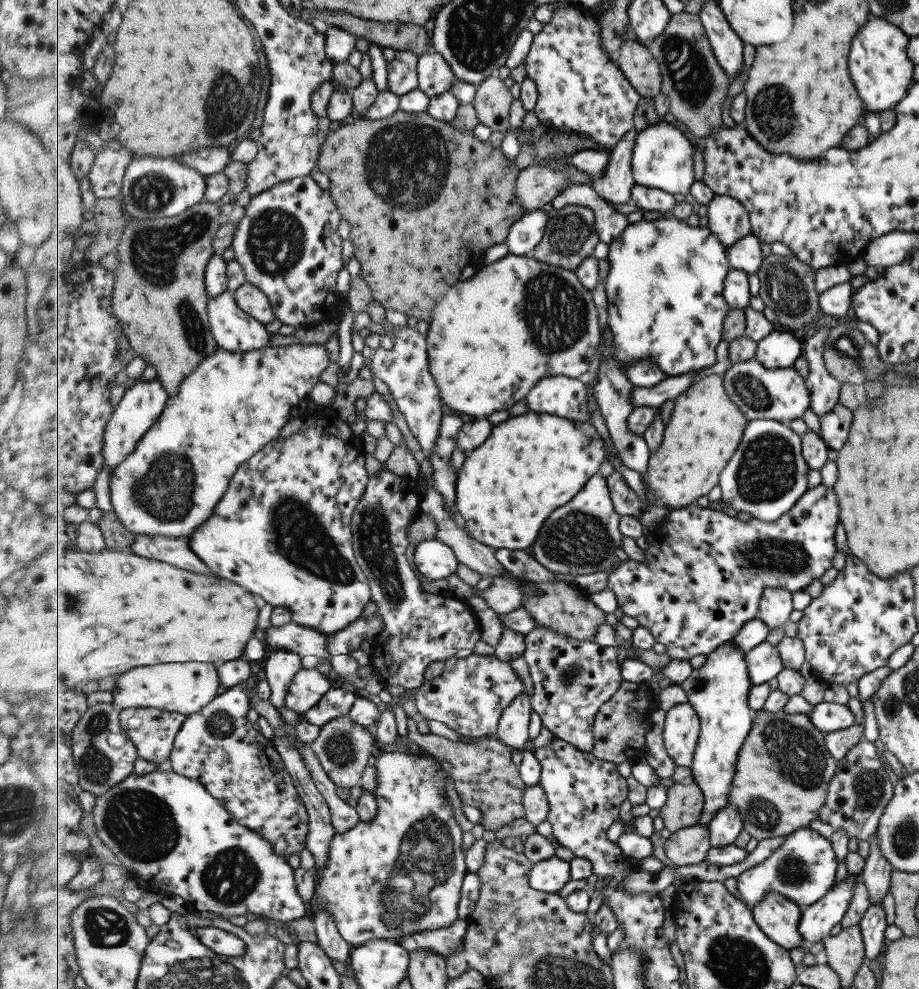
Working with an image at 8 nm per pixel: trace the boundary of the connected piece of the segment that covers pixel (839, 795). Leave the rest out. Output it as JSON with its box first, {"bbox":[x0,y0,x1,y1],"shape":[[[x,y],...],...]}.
{"bbox":[819,741,892,840],"shape":[[[858,741],[836,761],[823,806],[819,808],[819,820],[829,824],[833,831],[843,829],[847,839],[868,840],[877,830],[879,816],[892,796],[891,782],[884,771],[883,759],[871,742]]]}

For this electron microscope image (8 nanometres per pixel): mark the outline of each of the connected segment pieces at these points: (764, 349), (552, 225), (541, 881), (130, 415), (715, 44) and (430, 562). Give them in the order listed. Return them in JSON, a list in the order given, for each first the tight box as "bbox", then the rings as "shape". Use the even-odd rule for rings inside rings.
[{"bbox":[757,328,805,369],"shape":[[[779,328],[758,344],[757,360],[772,369],[794,367],[805,353],[804,343],[797,336]]]},{"bbox":[531,205,599,271],"shape":[[[569,205],[558,209],[555,214],[551,214],[547,232],[531,256],[540,262],[575,271],[587,258],[592,257],[595,246],[599,244],[599,236],[595,236],[595,224],[595,212],[586,206]]]},{"bbox":[530,856,571,894],"shape":[[[557,856],[538,862],[530,872],[530,885],[538,891],[557,894],[571,882],[571,863]]]},{"bbox":[103,376,169,474],"shape":[[[157,376],[152,380],[142,380],[140,377],[135,380],[132,387],[126,388],[126,393],[115,408],[109,423],[107,423],[107,432],[105,433],[105,441],[103,441],[104,467],[111,470],[111,474],[123,462],[126,462],[129,454],[135,452],[141,438],[145,437],[155,422],[161,418],[161,414],[165,412],[169,401],[169,392]]]},{"bbox":[699,1,746,79],"shape":[[[705,1],[699,16],[719,65],[732,79],[741,76],[746,64],[745,43],[731,27],[721,6],[715,1]]]},{"bbox":[414,539,459,580],"shape":[[[436,539],[427,540],[415,548],[414,564],[427,578],[448,580],[457,572],[459,559],[451,546]]]}]

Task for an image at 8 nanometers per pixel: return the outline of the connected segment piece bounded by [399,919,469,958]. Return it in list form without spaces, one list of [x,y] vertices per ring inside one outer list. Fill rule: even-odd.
[[[457,919],[457,922],[449,927],[423,929],[411,935],[403,935],[399,942],[410,953],[415,950],[433,950],[448,958],[452,952],[456,952],[462,946],[467,929],[469,929],[468,921]]]

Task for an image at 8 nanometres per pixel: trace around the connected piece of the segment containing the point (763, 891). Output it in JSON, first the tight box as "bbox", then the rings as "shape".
{"bbox":[737,827,837,908],"shape":[[[805,827],[787,835],[783,845],[765,862],[741,873],[737,877],[738,892],[751,907],[765,900],[769,892],[783,894],[803,908],[808,907],[814,905],[833,886],[837,863],[830,839],[825,839],[815,830]]]}

